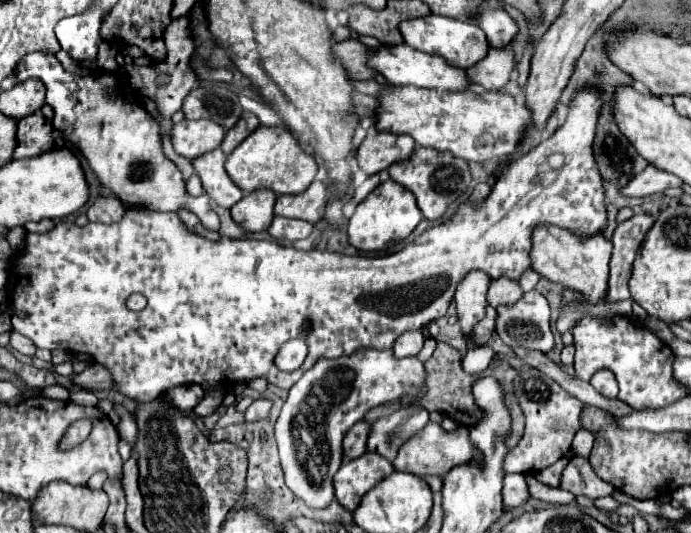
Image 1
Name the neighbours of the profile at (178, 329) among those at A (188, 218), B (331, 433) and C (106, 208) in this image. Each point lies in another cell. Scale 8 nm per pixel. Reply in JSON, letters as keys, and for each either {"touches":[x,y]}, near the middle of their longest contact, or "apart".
{"A":{"touches":[194,232]},"B":{"touches":[337,357]},"C":{"touches":[108,224]}}

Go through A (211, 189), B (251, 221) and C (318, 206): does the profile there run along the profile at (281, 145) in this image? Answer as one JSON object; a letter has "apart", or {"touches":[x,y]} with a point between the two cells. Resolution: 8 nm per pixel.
{"A":{"touches":[225,169]},"B":{"touches":[263,188]},"C":{"touches":[299,193]}}

